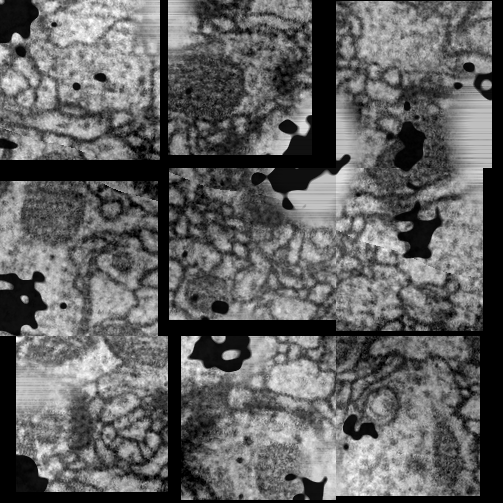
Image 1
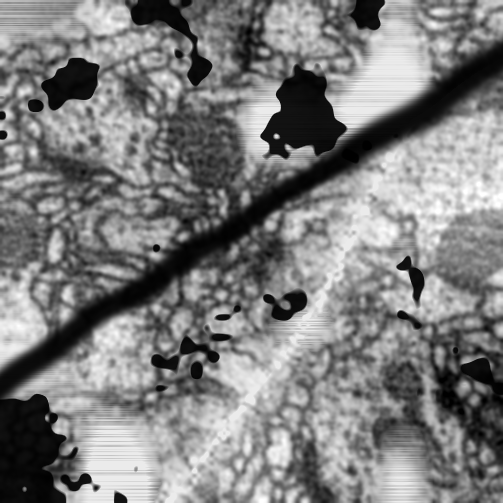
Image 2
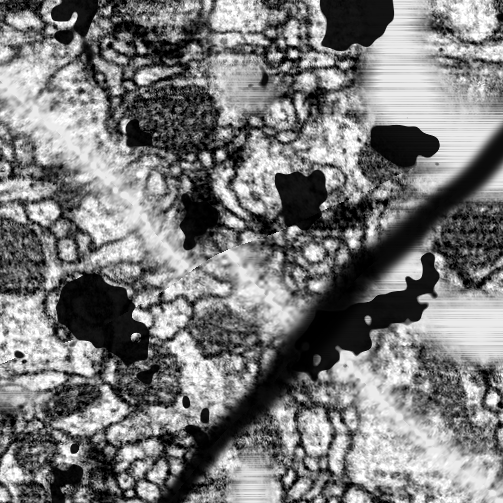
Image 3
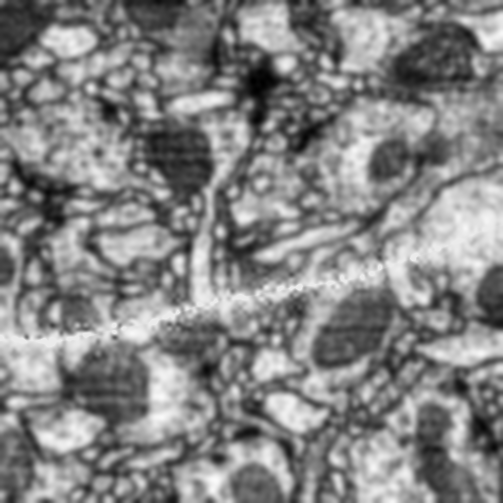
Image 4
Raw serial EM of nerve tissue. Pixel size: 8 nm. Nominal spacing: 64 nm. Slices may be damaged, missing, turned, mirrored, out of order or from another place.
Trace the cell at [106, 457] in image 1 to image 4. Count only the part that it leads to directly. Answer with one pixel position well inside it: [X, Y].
[17, 479]

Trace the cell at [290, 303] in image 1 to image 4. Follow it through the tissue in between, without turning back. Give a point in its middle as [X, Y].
[270, 366]

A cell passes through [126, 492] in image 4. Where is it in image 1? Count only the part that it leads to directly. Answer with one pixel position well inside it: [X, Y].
[138, 431]

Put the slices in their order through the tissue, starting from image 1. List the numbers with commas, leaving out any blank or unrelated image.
1, 3, 2, 4

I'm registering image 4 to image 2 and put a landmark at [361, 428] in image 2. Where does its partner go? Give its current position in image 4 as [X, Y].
[400, 475]

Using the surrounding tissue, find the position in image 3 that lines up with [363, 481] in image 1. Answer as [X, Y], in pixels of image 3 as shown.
[391, 439]

